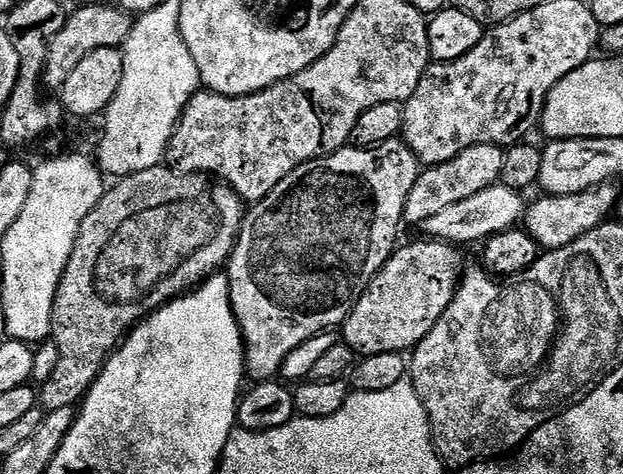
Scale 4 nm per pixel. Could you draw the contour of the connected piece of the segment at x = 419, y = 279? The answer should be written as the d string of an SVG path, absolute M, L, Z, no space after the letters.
M422 237L419 243L410 243L407 247L399 246L391 255L390 260L376 273L376 277L364 289L364 293L356 301L350 316L340 328L341 342L353 349L355 356L365 357L380 353L413 352L424 337L428 337L430 330L440 321L444 309L452 301L458 291L460 272L463 270L462 255L457 246L443 243L440 239Z

